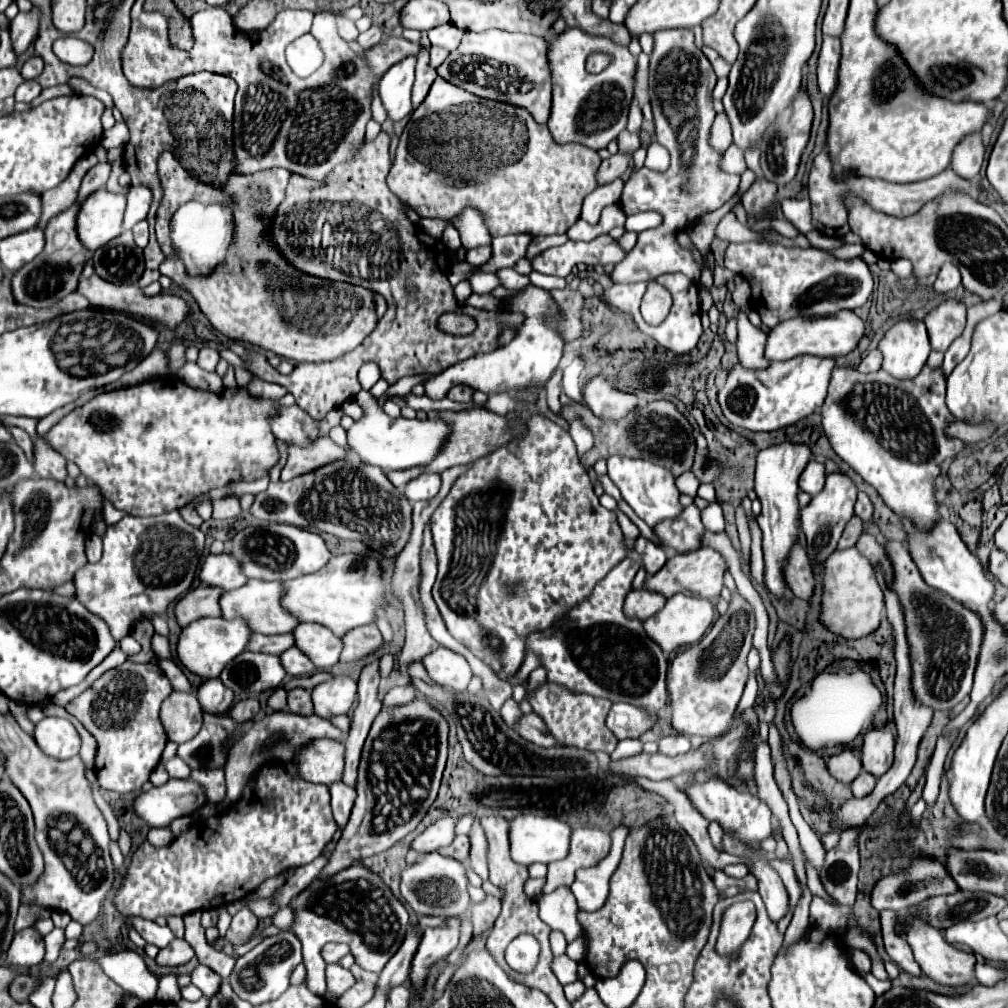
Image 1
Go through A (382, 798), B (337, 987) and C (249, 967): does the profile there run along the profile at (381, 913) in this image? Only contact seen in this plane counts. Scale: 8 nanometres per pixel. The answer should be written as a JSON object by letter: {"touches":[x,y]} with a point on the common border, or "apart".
{"A":{"touches":[339,871]},"B":{"touches":[325,977]},"C":{"touches":[298,941]}}

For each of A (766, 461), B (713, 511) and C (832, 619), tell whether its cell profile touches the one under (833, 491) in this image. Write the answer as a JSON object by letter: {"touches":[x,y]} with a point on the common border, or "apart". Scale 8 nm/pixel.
{"A":{"touches":[799,516]},"B":"apart","C":{"touches":[828,556]}}

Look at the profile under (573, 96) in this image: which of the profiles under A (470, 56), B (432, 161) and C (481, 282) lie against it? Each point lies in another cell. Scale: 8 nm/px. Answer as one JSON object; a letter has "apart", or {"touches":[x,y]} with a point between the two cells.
{"A":{"touches":[550,81]},"B":{"touches":[568,142]},"C":"apart"}

